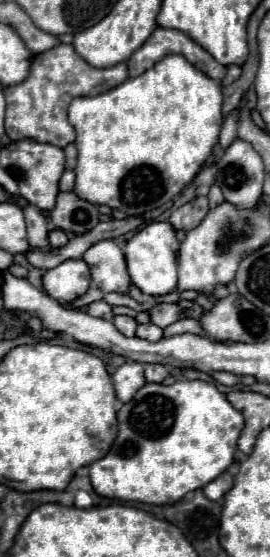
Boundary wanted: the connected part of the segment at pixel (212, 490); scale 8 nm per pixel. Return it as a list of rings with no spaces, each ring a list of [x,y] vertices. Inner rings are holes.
[[[228,472],[220,474],[216,480],[212,480],[210,484],[204,486],[204,494],[210,500],[222,500],[222,496],[232,488],[232,476]]]

